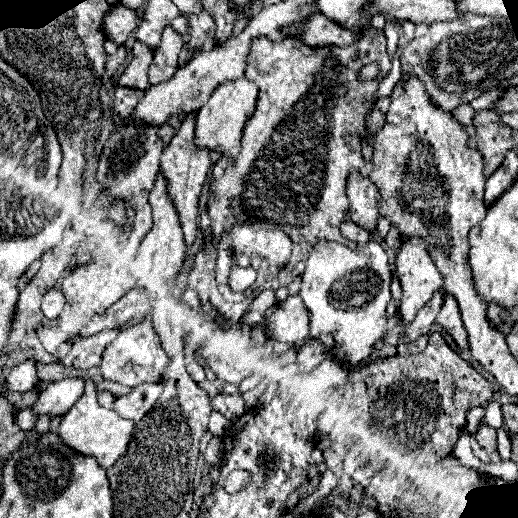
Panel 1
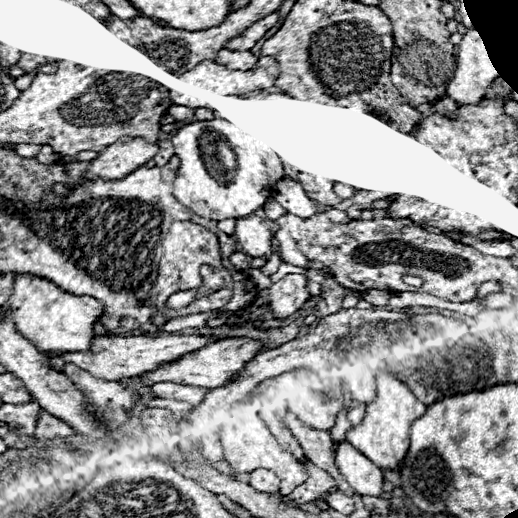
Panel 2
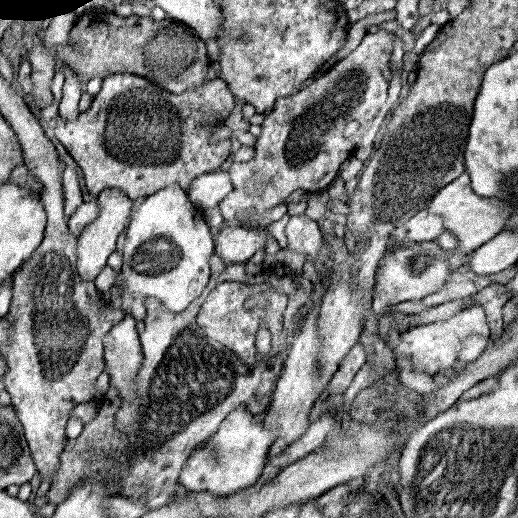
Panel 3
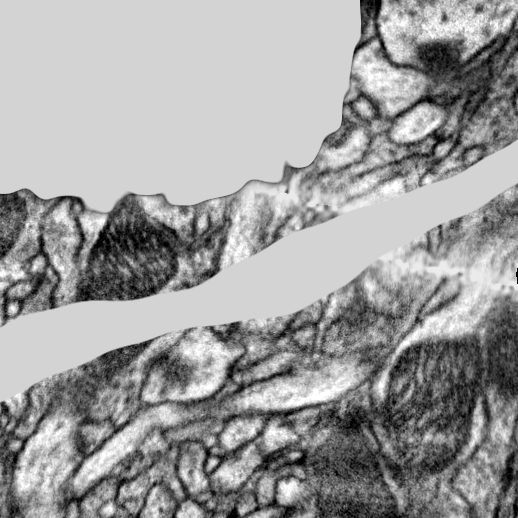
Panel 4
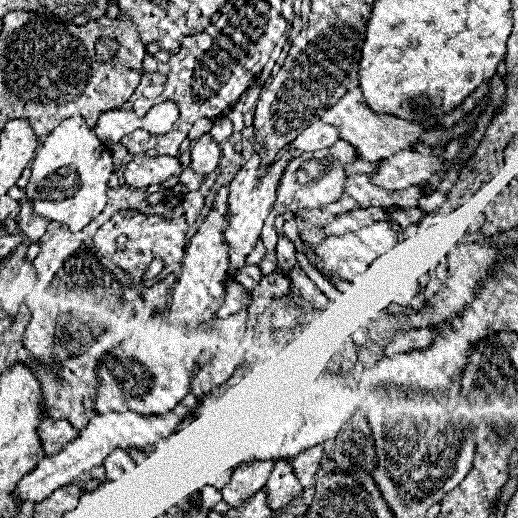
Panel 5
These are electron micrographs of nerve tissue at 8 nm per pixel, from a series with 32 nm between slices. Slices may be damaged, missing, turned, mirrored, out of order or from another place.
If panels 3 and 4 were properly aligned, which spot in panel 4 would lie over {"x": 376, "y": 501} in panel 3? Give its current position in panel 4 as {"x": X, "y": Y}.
{"x": 345, "y": 424}

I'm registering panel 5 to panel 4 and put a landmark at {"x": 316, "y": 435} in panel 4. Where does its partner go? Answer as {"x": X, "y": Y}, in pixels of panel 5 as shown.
{"x": 316, "y": 484}

